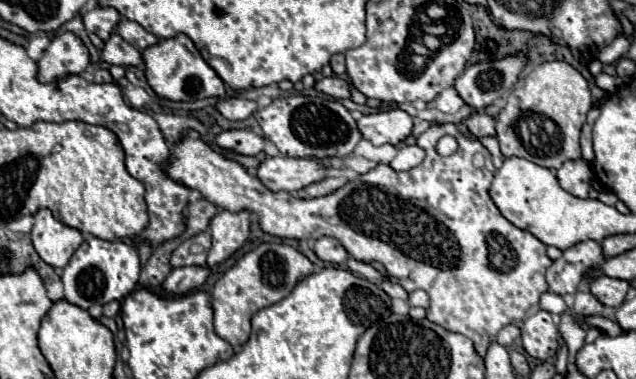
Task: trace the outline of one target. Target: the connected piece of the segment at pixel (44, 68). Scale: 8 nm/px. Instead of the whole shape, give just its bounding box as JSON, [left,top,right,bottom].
[39,33,89,81]

